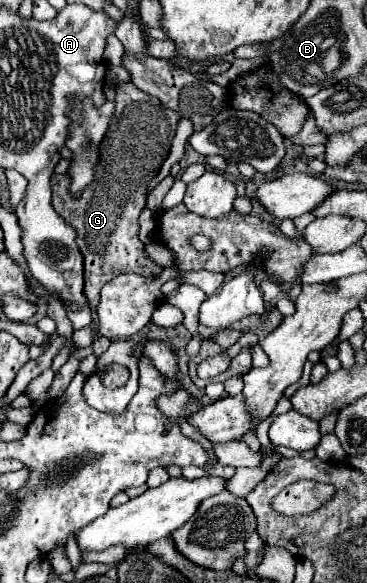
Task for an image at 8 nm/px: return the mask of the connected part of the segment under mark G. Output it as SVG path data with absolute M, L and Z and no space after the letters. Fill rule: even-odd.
M133 82L117 84L115 86L115 116L101 142L101 162L95 168L97 170L95 182L83 192L79 200L73 200L69 194L69 176L53 174L51 178L53 208L67 224L71 224L77 230L77 244L85 258L85 298L88 299L91 309L95 309L99 303L101 284L107 284L109 280L125 272L135 272L141 276L155 276L161 268L147 256L143 242L137 238L137 232L139 232L137 220L147 202L147 184L157 176L163 160L167 158L179 120L181 116L177 112L163 108L163 104L155 96L141 92Z

